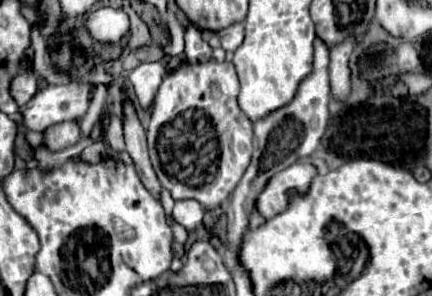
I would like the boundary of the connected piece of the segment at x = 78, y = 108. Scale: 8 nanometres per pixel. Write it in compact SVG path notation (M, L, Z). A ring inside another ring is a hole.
M69 82L69 84L49 84L39 90L23 108L21 114L25 118L27 130L45 132L47 128L81 120L91 104L89 86L83 82Z

